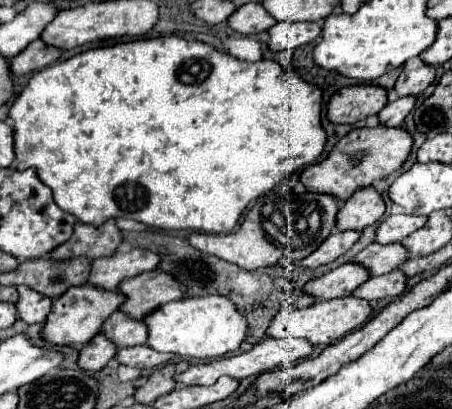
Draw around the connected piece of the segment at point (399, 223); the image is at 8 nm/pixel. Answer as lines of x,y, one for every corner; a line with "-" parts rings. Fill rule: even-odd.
390,214
376,228
374,242
378,244
394,244
402,242
408,234
422,228
426,224
426,216
408,216
408,214

